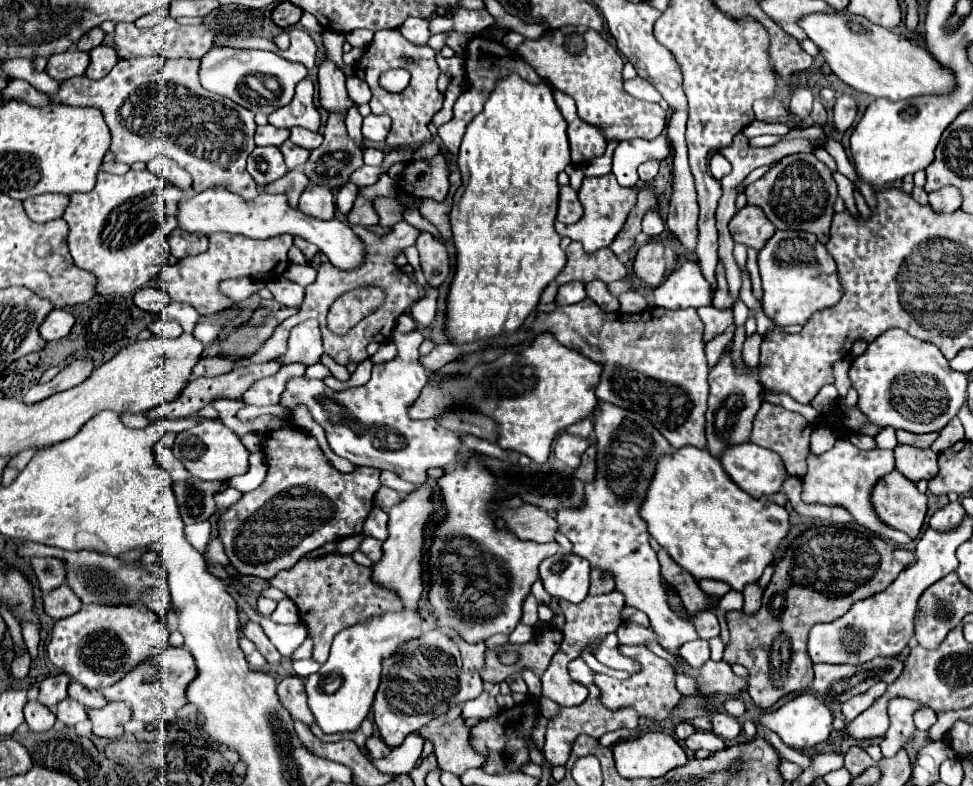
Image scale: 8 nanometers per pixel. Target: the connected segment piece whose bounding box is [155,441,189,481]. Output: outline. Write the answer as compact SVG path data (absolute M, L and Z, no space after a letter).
M157 441L155 443L155 461L171 475L173 481L179 481L179 479L187 479L187 469L173 457L173 451L169 445L165 445L163 441Z

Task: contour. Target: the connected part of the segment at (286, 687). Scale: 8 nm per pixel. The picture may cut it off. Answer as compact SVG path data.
M291 675L291 677L285 677L279 687L277 687L277 693L279 693L279 699L281 703L291 711L291 717L293 719L299 719L307 725L313 725L315 723L315 717L307 705L307 691L305 691L305 685L303 685L303 679L297 677L297 675Z

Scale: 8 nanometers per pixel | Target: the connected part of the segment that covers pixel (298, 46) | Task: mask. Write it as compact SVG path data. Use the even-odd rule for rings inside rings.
M293 27L289 31L289 37L291 37L289 49L279 51L279 55L289 59L289 61L303 63L307 69L313 69L317 63L317 45L311 39L311 35L301 27Z

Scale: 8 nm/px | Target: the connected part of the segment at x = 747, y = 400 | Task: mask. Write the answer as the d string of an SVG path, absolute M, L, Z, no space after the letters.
M755 331L753 335L747 335L747 339L743 343L743 349L747 349L741 353L743 363L747 367L745 375L739 375L735 371L735 361L731 357L731 349L719 359L719 363L709 373L711 393L709 393L709 409L707 409L707 449L713 457L719 457L719 453L723 453L731 445L749 441L751 421L763 403L759 397L763 391L763 385L759 381L759 345L761 345L761 339L763 337Z

